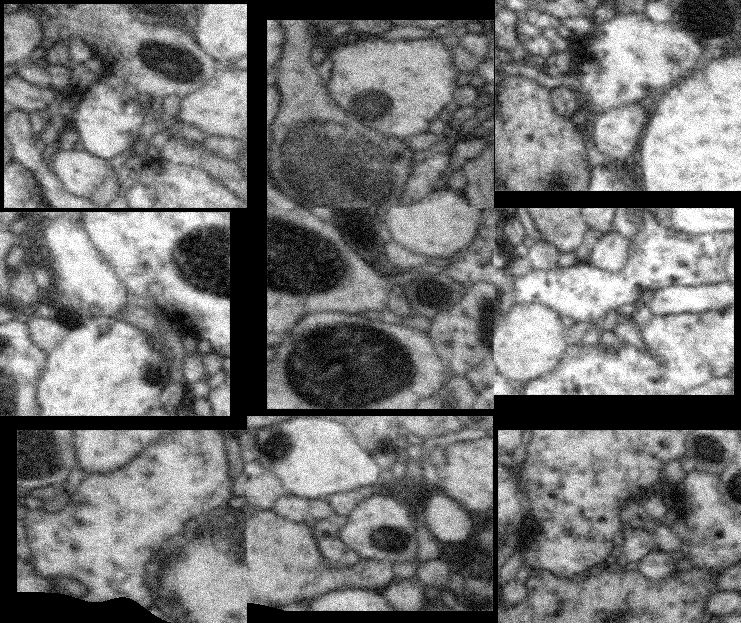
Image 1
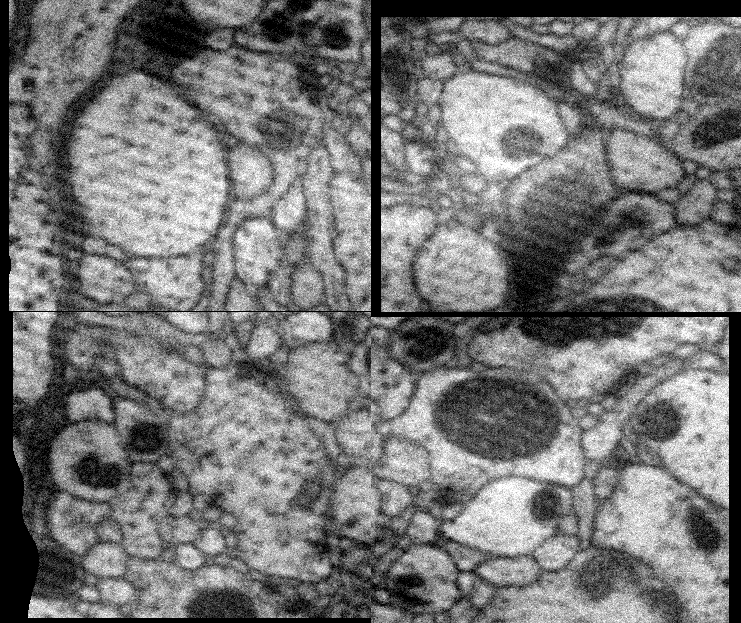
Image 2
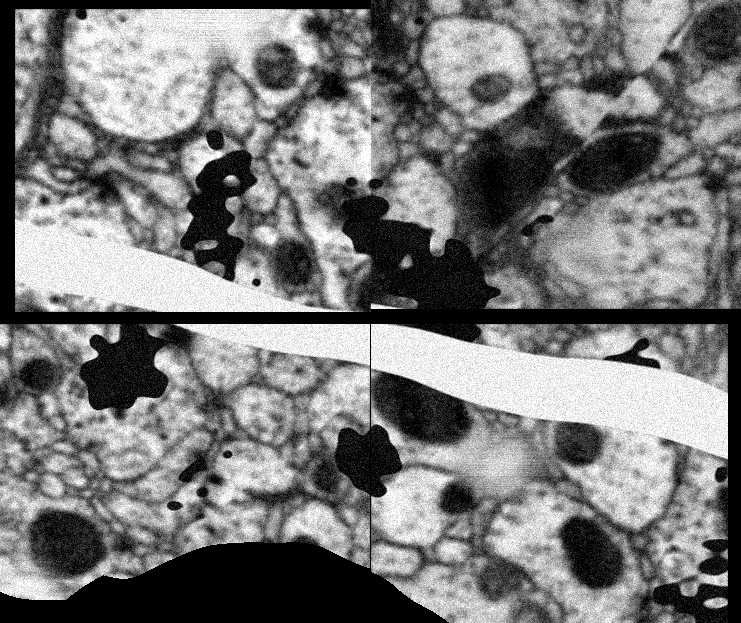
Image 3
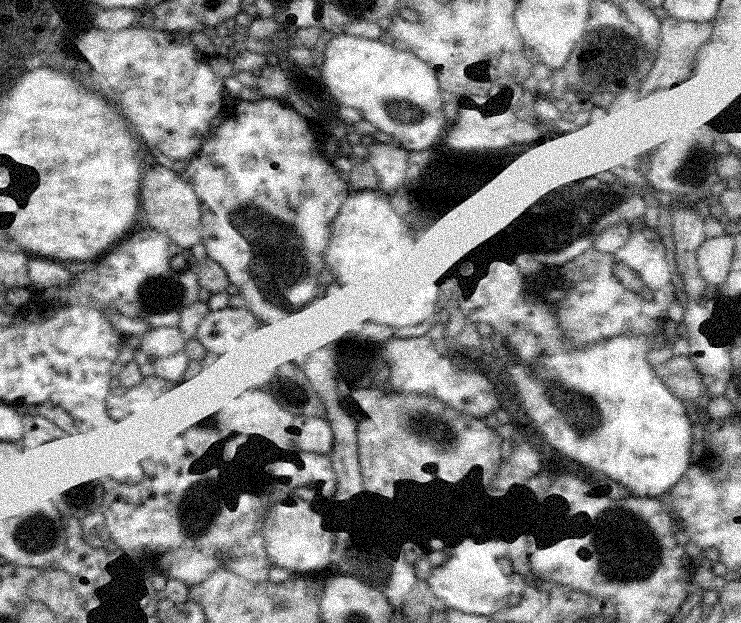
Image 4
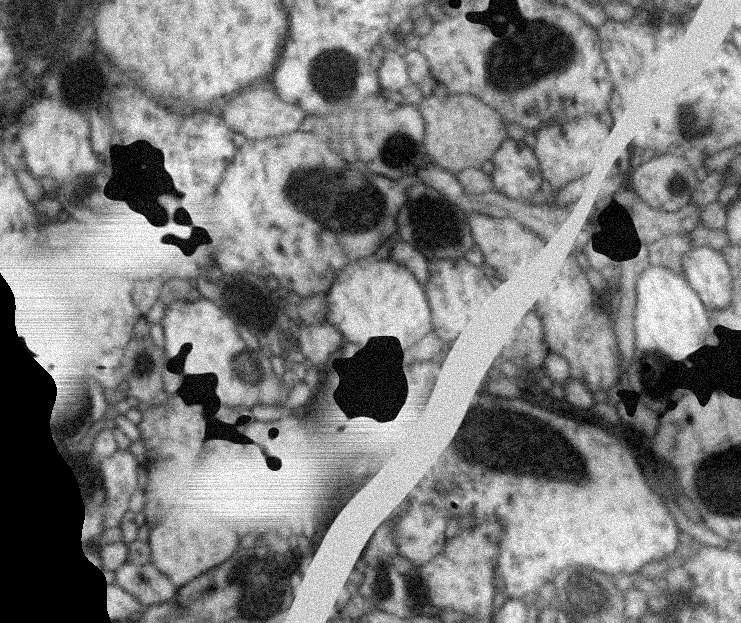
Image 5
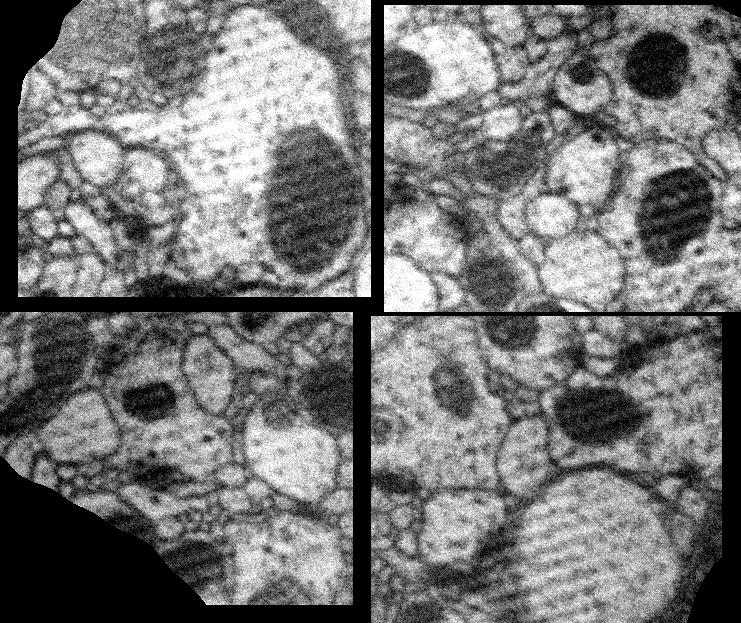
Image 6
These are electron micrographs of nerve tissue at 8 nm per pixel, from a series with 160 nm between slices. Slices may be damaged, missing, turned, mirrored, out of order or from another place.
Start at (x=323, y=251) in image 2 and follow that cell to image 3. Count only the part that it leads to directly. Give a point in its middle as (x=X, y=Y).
(x=293, y=263)

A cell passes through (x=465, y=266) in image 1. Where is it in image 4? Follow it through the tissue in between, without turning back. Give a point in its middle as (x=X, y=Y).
(x=262, y=197)

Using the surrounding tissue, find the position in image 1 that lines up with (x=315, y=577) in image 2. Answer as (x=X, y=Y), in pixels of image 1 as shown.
(x=531, y=575)

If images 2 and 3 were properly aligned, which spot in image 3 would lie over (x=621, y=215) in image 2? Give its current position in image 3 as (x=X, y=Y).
(x=606, y=153)

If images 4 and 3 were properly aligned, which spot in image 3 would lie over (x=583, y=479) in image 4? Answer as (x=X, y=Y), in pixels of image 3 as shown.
(x=553, y=483)

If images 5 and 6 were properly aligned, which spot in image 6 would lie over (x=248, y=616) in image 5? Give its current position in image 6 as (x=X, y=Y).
(x=28, y=346)

